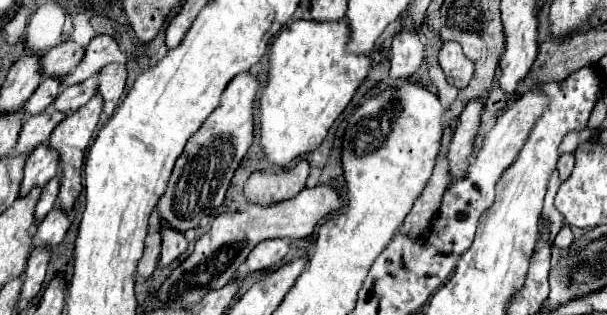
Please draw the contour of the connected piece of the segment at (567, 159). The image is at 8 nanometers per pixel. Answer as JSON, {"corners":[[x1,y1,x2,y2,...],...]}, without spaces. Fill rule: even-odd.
{"corners":[[566,153,560,157,558,161,558,171,560,171,560,181,563,182,568,178,568,175,572,173,572,167,574,167,574,155,572,153]]}

